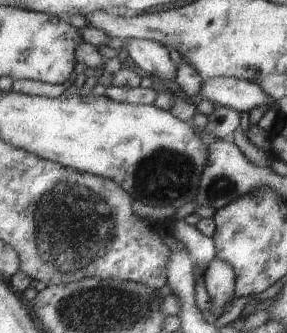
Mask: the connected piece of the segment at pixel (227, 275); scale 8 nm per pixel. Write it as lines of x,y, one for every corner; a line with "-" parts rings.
218,255
210,261
210,265
204,270
204,283
212,301
212,315
222,317
224,307
236,299
235,291
235,269
228,265
228,261
220,259

